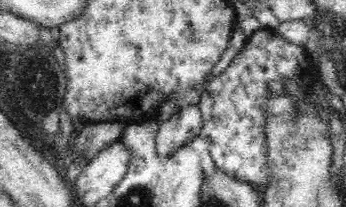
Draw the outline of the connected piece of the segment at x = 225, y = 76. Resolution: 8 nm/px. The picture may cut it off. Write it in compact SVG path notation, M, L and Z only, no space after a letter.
M262 27L245 39L242 52L210 81L199 105L204 124L200 137L207 143L216 167L258 188L268 183L261 133L267 99L272 95L268 85L280 79L292 79L308 92L314 91L320 82L306 48L284 41L274 29Z

